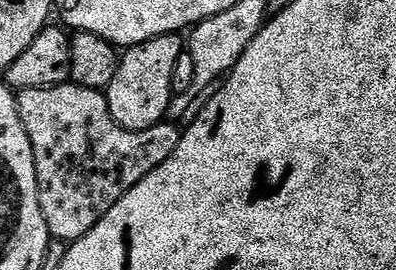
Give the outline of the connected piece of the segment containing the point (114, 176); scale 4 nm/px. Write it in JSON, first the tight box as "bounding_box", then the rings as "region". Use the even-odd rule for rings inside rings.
{"bounding_box":[17,83,183,243],"region":[[[67,83],[51,89],[23,89],[17,98],[20,119],[24,123],[24,131],[28,131],[36,159],[40,211],[48,223],[51,238],[56,241],[73,243],[88,235],[88,231],[92,231],[92,227],[96,227],[96,223],[100,223],[116,203],[120,203],[127,191],[156,171],[156,167],[176,151],[183,135],[183,130],[174,123],[153,125],[144,131],[128,131],[120,127],[112,119],[106,94],[100,89]]]}

